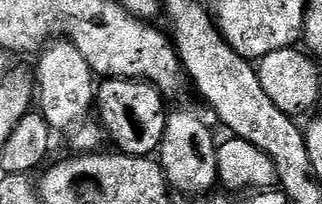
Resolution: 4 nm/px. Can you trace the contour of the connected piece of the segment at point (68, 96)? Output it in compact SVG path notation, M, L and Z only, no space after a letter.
M63 37L49 42L39 55L40 60L34 66L39 114L51 125L53 132L71 132L89 118L88 110L93 110L98 86L97 76L93 75L90 65L86 65L86 57L82 57L82 53L78 53L78 49L74 49L74 45Z

